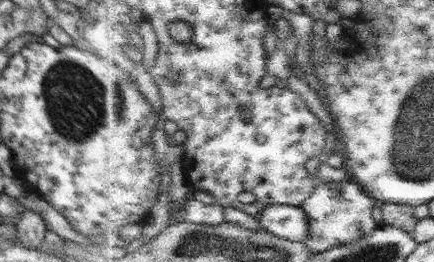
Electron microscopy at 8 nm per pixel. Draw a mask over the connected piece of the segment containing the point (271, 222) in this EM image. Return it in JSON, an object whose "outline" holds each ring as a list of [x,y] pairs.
{"outline":[[[272,205],[258,220],[265,229],[285,239],[305,242],[311,235],[311,218],[303,206]]]}

